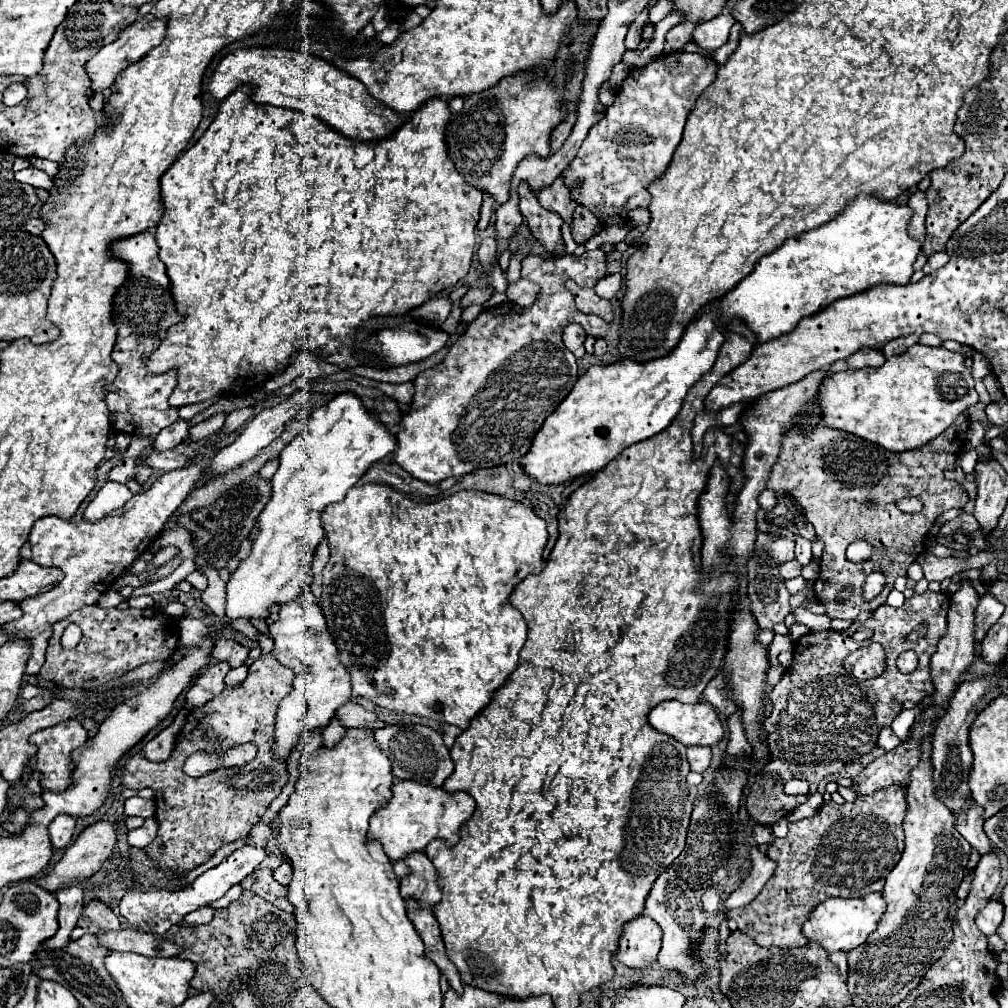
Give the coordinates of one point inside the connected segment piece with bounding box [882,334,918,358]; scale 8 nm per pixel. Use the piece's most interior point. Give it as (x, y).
(895, 347)

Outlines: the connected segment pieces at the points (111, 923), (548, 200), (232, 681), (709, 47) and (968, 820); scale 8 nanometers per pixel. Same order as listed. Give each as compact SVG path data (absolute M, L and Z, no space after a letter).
M92 900L78 920L78 926L72 930L72 938L78 940L84 934L98 934L98 932L110 932L120 930L120 920L116 914L100 900Z
M562 178L554 180L554 184L552 184L550 188L540 190L540 192L538 192L538 202L540 202L546 210L552 210L552 212L560 214L566 224L572 222L572 214L574 214L576 202L570 200L570 190L564 186Z
M242 664L238 668L232 668L228 674L226 674L226 684L230 688L236 688L238 684L242 684L242 680L246 680L246 674L248 674L248 666Z
M728 12L716 16L716 18L710 20L710 22L698 24L698 26L694 28L692 40L694 40L694 44L702 50L700 54L702 54L704 58L712 58L712 52L718 50L722 44L726 44L732 26L734 26L734 18L732 18Z
M968 798L970 806L962 812L956 814L956 830L980 852L988 852L990 850L990 840L988 836L984 834L982 830L982 824L984 824L984 818L982 818L982 808L972 800Z

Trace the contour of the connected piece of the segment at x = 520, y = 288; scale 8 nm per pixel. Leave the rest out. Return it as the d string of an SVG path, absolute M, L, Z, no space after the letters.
M518 280L516 284L508 284L506 294L508 294L510 302L514 302L514 304L518 304L522 308L528 308L536 300L538 292L540 292L538 284L530 282L530 280Z

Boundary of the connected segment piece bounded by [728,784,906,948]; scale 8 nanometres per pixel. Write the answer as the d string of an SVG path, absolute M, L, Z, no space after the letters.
M888 786L870 796L858 796L854 804L844 802L838 806L836 802L826 802L818 814L788 824L788 836L776 838L768 848L768 858L778 862L774 876L766 882L760 894L744 908L728 910L728 920L734 920L738 930L754 938L760 946L778 946L778 948L798 948L808 940L802 936L802 924L810 918L810 912L822 904L826 898L864 898L872 892L882 892L884 880L890 870L898 864L902 856L904 832L902 820L906 812L906 798L902 786Z

